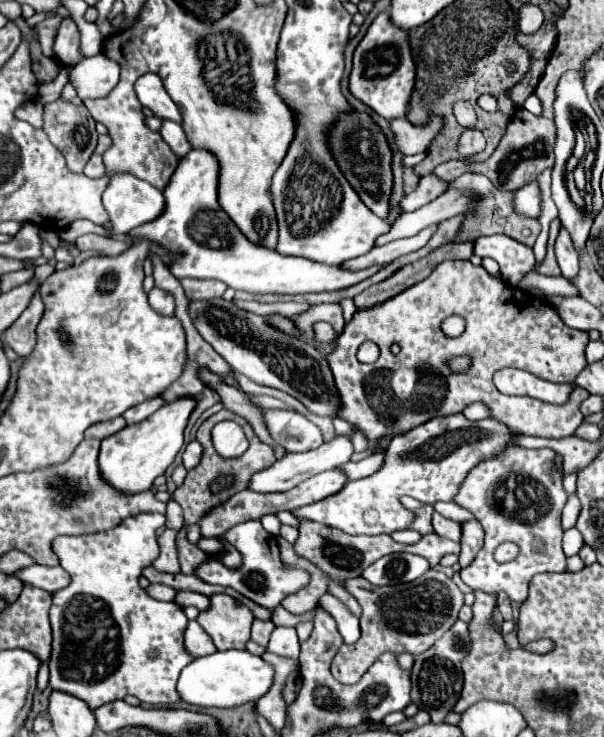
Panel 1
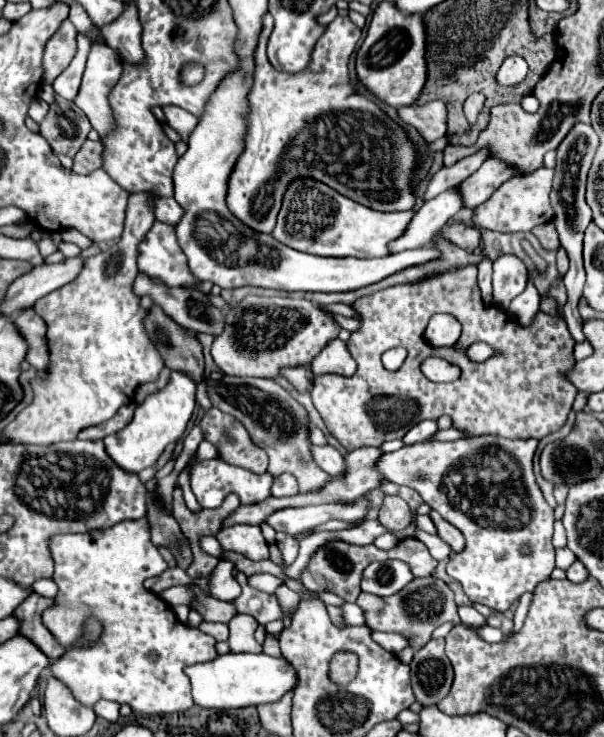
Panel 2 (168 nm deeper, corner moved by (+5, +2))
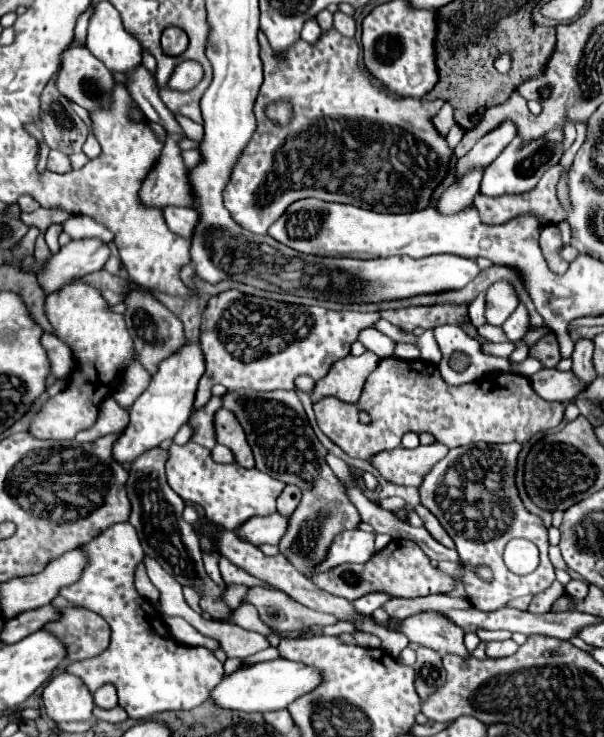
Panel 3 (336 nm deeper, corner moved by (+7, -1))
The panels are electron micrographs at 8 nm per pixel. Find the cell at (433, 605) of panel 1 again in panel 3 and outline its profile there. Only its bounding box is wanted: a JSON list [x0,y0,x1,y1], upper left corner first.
[398,610,468,656]

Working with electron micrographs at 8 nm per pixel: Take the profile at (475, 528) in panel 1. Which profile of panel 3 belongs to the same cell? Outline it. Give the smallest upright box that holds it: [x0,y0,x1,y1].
[414,506,454,548]

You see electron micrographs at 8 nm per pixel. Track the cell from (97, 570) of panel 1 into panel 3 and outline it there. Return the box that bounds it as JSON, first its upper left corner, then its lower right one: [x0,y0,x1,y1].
[60,522,224,720]

